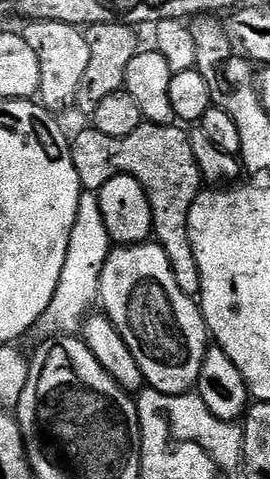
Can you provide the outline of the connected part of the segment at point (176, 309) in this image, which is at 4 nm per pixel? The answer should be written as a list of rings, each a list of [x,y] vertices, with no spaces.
[[[157,242],[123,244],[104,262],[99,282],[104,315],[120,330],[128,350],[140,362],[147,385],[163,397],[185,396],[197,385],[204,366],[208,333],[195,297],[184,294],[172,274],[172,262]]]

